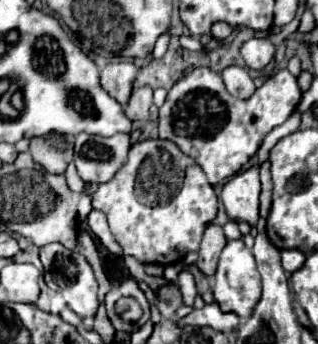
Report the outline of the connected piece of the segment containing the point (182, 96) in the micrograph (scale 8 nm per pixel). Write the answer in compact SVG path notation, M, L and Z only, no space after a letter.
M195 68L193 72L189 72L189 76L181 78L169 90L165 104L159 108L159 138L175 142L181 148L181 152L191 156L203 168L209 182L217 184L225 178L235 176L241 170L241 166L247 164L251 156L255 156L255 152L263 144L263 138L295 112L299 100L301 100L301 90L297 86L297 78L291 76L289 70L277 72L261 88L257 88L257 92L251 98L239 100L227 92L225 82L217 72L213 72L211 68Z

